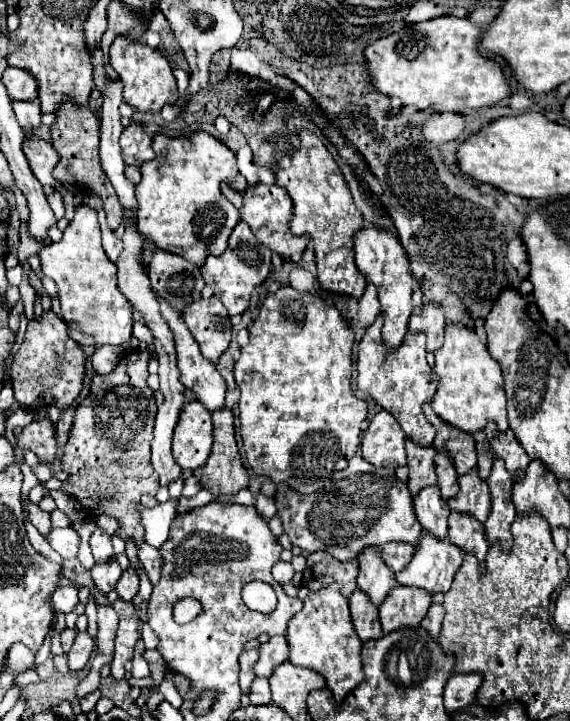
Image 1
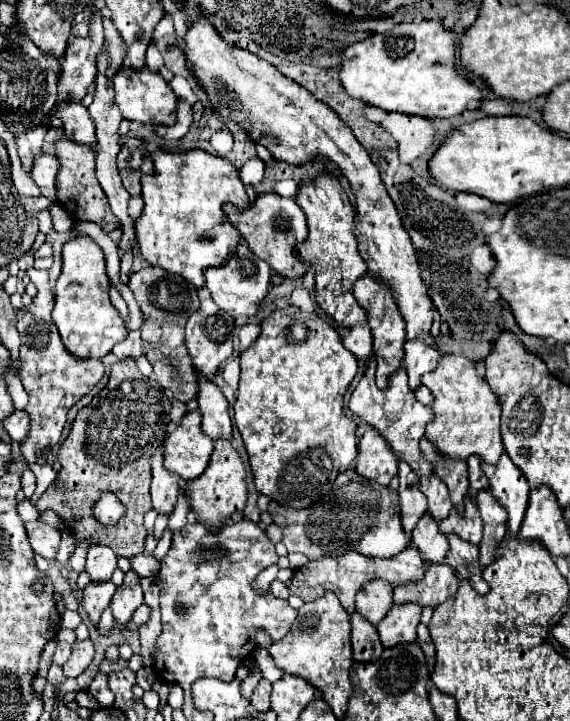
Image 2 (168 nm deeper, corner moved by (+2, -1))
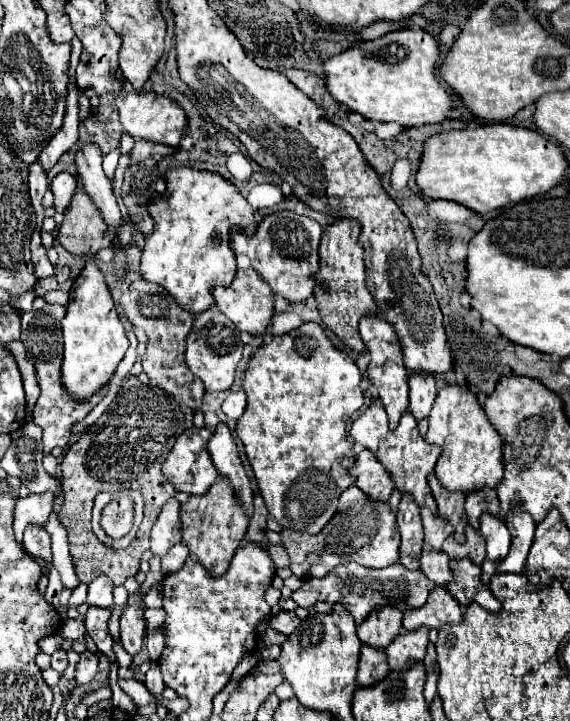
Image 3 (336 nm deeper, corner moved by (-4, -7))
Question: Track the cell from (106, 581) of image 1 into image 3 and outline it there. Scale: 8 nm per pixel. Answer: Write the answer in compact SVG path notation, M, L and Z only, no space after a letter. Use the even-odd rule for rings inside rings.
M89 606L87 614L85 614L85 626L87 626L87 634L93 638L99 652L103 652L111 662L115 662L115 658L113 658L113 638L107 630L109 616L111 616L111 608Z

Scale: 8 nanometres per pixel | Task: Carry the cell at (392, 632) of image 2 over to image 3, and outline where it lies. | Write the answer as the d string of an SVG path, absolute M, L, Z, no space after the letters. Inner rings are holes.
M421 628L421 632L405 632L399 634L387 648L387 660L389 668L407 668L409 664L425 658L425 648L429 644L427 628Z

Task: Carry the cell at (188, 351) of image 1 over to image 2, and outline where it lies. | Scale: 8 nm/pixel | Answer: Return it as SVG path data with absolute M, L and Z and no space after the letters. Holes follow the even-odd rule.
M199 378L199 412L203 414L203 432L211 440L231 440L229 406L221 390L207 378Z

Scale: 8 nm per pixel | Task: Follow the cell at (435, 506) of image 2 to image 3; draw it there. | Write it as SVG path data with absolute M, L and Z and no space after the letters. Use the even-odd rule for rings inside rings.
M421 508L423 526L425 526L425 542L431 544L435 550L441 550L443 540L453 532L453 528L443 520L443 516L437 516L435 512L427 512L427 508Z

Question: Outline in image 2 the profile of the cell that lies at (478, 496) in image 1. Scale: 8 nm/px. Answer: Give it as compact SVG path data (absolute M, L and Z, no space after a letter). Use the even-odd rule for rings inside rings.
M455 514L453 518L445 518L445 522L439 522L439 530L443 534L457 534L461 540L467 540L473 546L479 546L483 522L479 518L469 520L469 518L461 518L459 514Z

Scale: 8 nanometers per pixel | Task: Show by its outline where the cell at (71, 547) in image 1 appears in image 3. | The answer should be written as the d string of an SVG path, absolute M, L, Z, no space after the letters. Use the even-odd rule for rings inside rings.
M27 526L23 546L31 556L39 556L47 564L51 564L51 536L41 526Z

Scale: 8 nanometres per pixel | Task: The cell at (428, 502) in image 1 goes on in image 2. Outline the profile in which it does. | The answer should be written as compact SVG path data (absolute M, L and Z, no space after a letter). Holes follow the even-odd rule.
M425 514L425 518L421 518L421 522L415 526L413 546L421 552L425 562L437 564L445 560L447 536L439 532L437 524L433 522L433 518L429 518L429 514Z

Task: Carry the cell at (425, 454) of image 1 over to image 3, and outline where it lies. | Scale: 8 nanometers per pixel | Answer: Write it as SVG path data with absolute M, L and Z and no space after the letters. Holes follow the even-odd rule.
M401 496L401 504L397 510L397 524L401 532L401 550L399 560L407 568L419 568L421 546L423 546L423 520L419 506L411 496Z

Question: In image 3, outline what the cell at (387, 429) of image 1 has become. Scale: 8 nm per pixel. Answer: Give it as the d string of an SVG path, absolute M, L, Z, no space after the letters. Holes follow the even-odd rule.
M363 450L357 456L357 462L351 468L351 474L355 474L355 478L357 478L355 484L375 500L387 502L395 488L391 474L383 468L383 464L379 464L379 460L375 460L373 452Z

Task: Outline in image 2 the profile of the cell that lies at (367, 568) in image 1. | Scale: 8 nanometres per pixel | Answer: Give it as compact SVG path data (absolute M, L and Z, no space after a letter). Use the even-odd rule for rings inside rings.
M369 582L357 594L357 612L377 626L393 606L393 588L385 586L385 582Z

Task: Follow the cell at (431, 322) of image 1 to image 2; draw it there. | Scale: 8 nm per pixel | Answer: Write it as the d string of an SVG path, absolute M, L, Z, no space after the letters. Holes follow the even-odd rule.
M423 342L405 344L405 370L409 376L409 388L415 392L421 386L421 376L437 366L439 352L437 348L425 346Z

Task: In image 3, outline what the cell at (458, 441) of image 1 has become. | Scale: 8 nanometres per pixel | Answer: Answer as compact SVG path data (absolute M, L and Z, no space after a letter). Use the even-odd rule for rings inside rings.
M435 474L429 476L429 486L431 486L431 492L437 500L439 514L443 518L447 518L453 526L463 524L463 518L465 518L465 496L463 496L463 492L445 492L443 484L439 484L439 480L435 480Z

